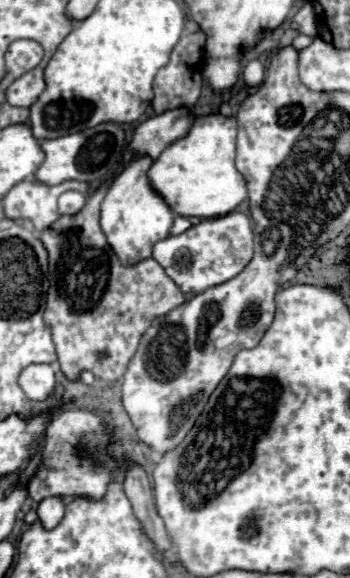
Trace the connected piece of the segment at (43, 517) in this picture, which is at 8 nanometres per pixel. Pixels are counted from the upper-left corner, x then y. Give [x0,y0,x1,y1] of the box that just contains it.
[38,497,64,529]

